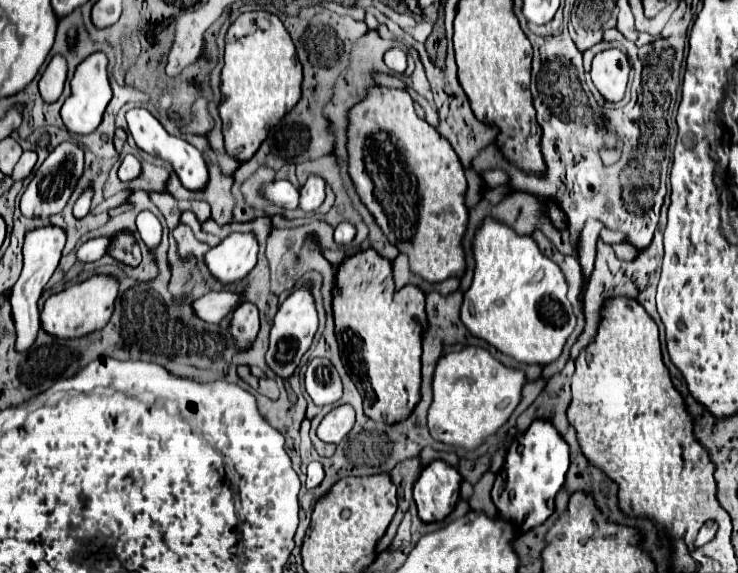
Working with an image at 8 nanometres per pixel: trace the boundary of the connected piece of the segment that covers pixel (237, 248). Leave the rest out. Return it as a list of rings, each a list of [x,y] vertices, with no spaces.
[[[231,233],[203,257],[209,273],[229,285],[241,281],[257,265],[257,241],[251,233]]]

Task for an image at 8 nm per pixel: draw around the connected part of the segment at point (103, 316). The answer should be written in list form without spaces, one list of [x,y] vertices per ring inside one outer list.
[[[97,275],[91,277],[79,285],[73,285],[61,293],[51,295],[45,301],[45,307],[41,311],[41,327],[43,331],[49,331],[49,335],[55,337],[81,337],[89,335],[91,331],[103,329],[113,313],[113,303],[117,297],[117,279],[109,275]]]

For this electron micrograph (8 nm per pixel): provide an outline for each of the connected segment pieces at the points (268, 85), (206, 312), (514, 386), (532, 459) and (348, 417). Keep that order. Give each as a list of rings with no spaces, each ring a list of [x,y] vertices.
[[[267,11],[243,13],[227,33],[225,67],[221,71],[221,91],[225,101],[221,103],[225,149],[231,157],[245,163],[267,139],[269,129],[275,127],[291,107],[299,103],[303,71],[297,59],[295,45],[289,31],[277,15]]]
[[[211,291],[211,293],[195,299],[191,303],[191,307],[193,307],[195,315],[199,319],[203,319],[205,323],[219,323],[231,309],[237,307],[237,301],[239,301],[239,297],[229,291],[219,291],[219,293]]]
[[[465,347],[443,355],[433,375],[433,403],[429,407],[429,433],[433,439],[463,449],[479,447],[515,411],[521,401],[525,373],[501,365],[483,347]]]
[[[537,419],[531,427],[517,435],[509,445],[505,467],[499,471],[491,497],[499,515],[513,519],[521,531],[529,531],[541,525],[553,513],[553,501],[557,491],[565,483],[565,473],[569,469],[569,445],[555,431],[553,423],[547,419]]]
[[[339,405],[323,417],[321,425],[317,427],[317,437],[323,443],[337,445],[353,429],[353,423],[355,423],[353,407],[351,405]]]

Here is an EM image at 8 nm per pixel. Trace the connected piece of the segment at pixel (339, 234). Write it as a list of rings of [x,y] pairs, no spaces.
[[[343,221],[343,223],[339,223],[339,225],[335,227],[335,241],[337,241],[339,245],[349,245],[349,243],[353,241],[355,233],[357,233],[355,227],[353,227],[351,223]]]

